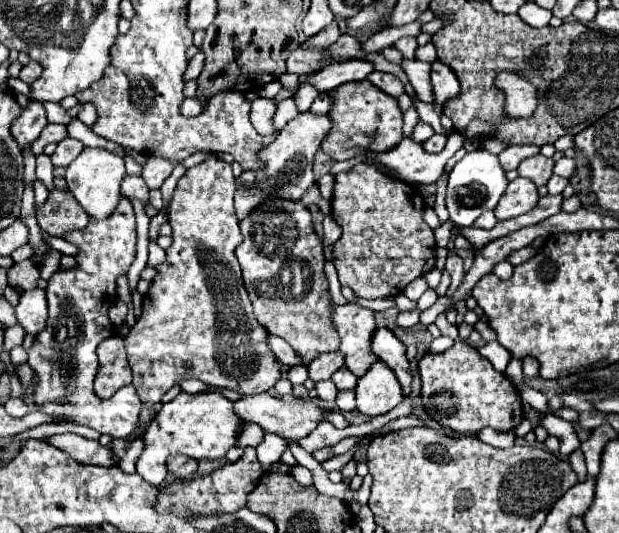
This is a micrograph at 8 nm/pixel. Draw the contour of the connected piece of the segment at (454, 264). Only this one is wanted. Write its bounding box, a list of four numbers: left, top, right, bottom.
[445,249,465,297]

